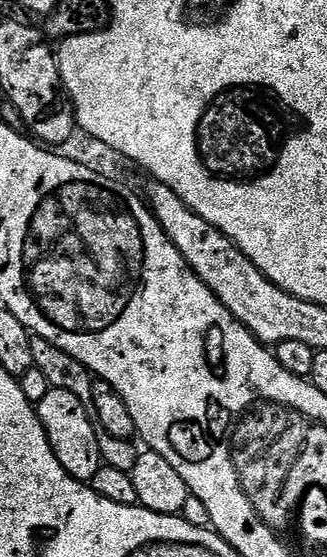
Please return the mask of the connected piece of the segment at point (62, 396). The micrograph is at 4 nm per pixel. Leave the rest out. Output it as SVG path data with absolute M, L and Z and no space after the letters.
M64 386L51 388L40 403L35 404L36 416L46 429L46 437L50 441L50 449L54 449L54 457L62 464L62 469L70 473L80 483L91 484L94 473L102 466L98 449L98 427L94 422L90 409L74 397Z

